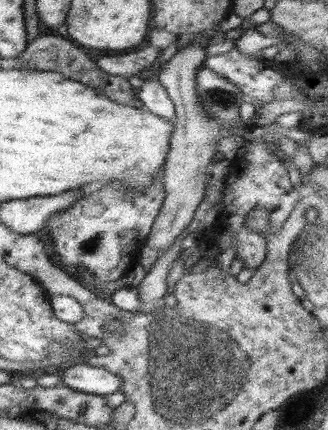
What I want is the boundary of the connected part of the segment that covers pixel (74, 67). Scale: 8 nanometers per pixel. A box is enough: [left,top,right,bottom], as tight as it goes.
[17,35,136,106]

